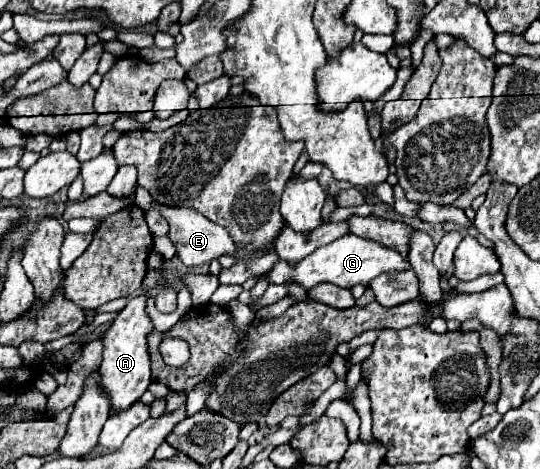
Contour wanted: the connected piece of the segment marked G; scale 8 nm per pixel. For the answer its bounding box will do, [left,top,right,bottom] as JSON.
[266,234,410,290]

